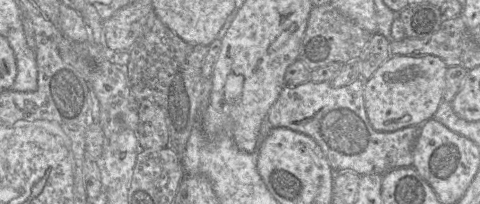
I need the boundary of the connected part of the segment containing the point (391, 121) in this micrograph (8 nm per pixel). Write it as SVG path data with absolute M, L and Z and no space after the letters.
M434 55L390 56L364 82L364 102L371 126L376 131L393 132L421 126L434 117L443 100L447 65Z

